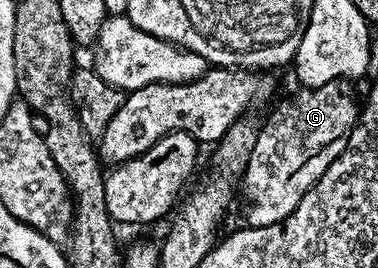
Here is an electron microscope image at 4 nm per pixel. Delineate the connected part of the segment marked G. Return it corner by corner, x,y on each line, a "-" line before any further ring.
332,80
318,88
302,87
301,92
287,97
269,117
264,117
243,177
243,192
245,188
249,199
248,227
271,226
287,219
303,194
343,154
359,115
359,100
353,97
353,88
344,80

